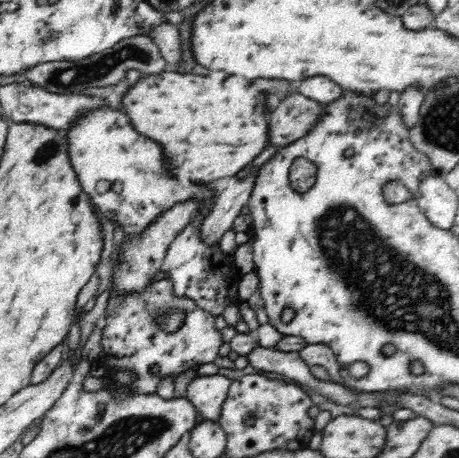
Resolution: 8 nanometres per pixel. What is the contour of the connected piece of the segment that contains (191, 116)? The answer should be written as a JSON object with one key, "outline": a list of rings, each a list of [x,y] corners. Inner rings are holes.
{"outline":[[[163,70],[158,74],[147,74],[145,77],[141,75],[134,84],[131,84],[121,97],[121,110],[129,118],[133,130],[161,145],[163,166],[168,175],[175,178],[175,182],[199,186],[233,176],[268,147],[270,137],[265,123],[270,123],[270,117],[263,113],[266,109],[262,92],[273,93],[270,107],[273,111],[289,93],[291,85],[288,80],[257,79],[255,75],[252,77],[252,87],[251,85],[247,87],[245,81],[239,81],[241,85],[237,85],[235,77],[227,77],[223,83],[211,83],[209,77]]]}

